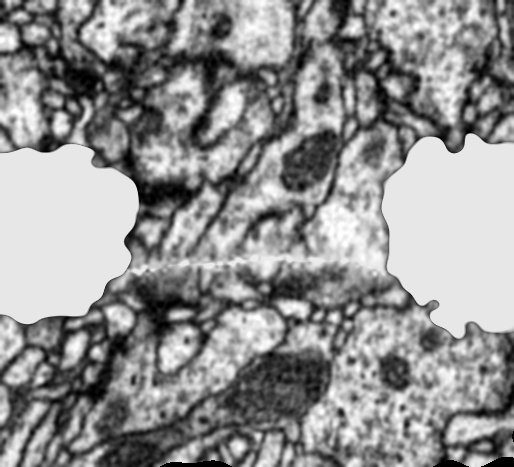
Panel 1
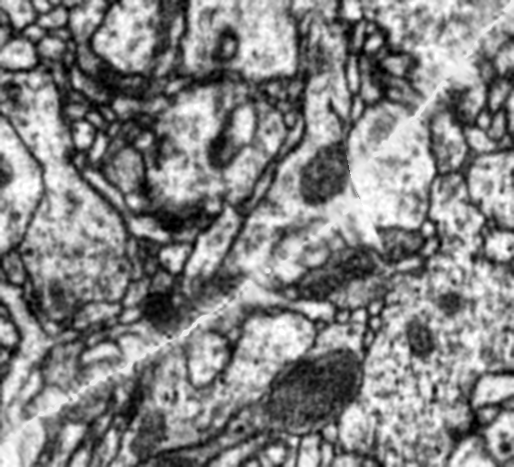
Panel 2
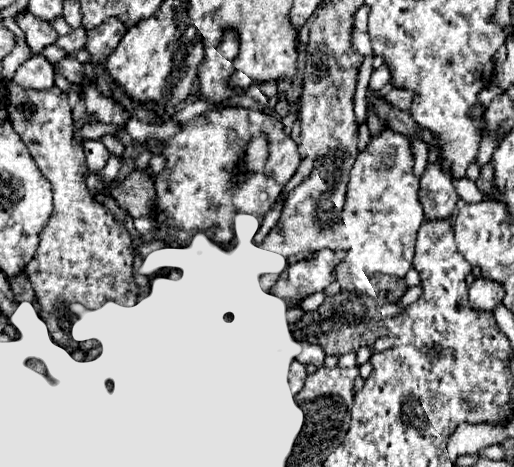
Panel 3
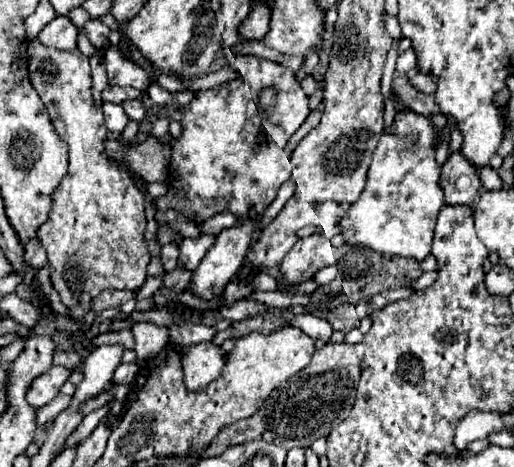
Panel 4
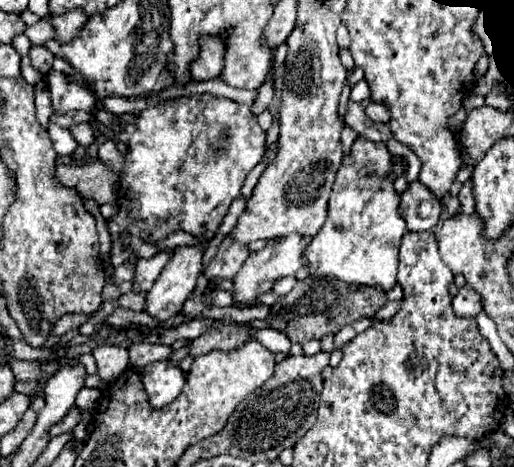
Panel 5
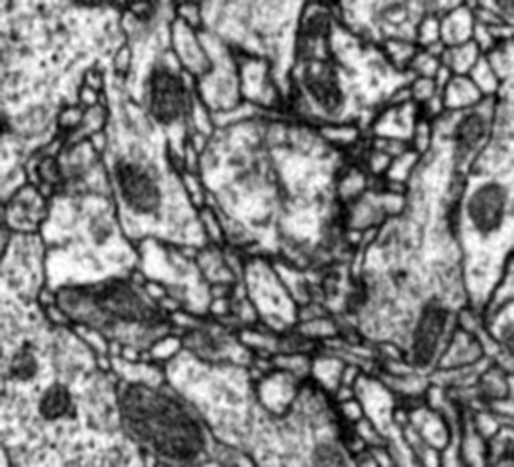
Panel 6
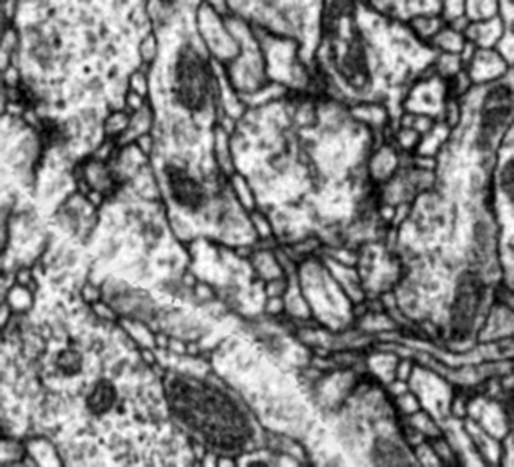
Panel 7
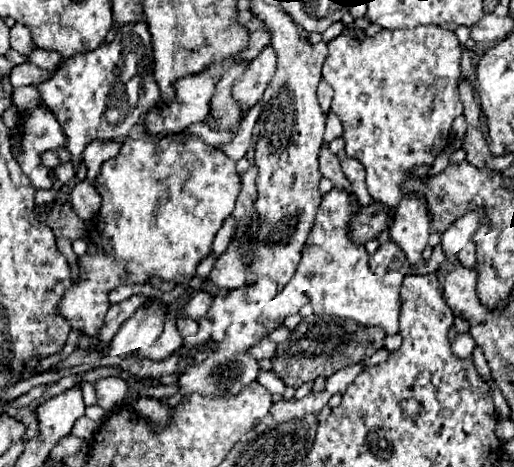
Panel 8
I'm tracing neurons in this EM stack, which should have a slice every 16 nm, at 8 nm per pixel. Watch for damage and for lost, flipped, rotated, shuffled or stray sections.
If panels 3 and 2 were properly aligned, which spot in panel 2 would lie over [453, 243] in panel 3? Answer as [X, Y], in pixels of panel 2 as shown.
[467, 195]

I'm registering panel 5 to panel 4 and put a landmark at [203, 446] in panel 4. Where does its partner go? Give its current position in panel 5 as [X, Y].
[170, 464]

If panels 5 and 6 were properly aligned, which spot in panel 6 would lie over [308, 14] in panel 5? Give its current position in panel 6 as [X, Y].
[158, 35]

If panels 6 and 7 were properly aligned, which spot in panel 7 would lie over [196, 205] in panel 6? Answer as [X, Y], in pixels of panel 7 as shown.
[245, 204]

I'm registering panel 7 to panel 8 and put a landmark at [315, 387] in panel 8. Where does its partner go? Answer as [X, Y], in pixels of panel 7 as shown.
[167, 344]

